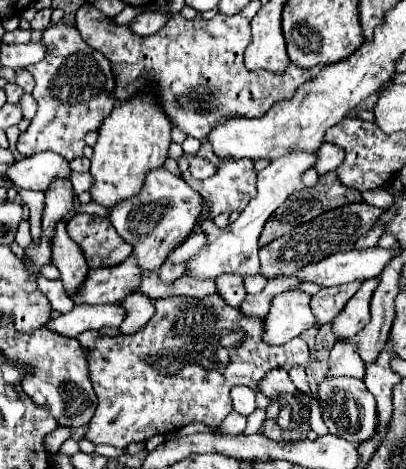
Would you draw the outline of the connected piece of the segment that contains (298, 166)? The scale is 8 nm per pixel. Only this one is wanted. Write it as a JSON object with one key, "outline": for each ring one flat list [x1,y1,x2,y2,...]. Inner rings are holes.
{"outline":[[292,152,286,154,284,158,274,160,268,168,264,168,262,172,258,172,258,194,256,198,246,206,246,210,240,214,240,218,230,224,228,228,218,228,213,220,206,218,209,209,209,203,202,198,202,210,200,216,204,219,201,223,202,230,206,230,208,234,208,246,202,248,200,254,196,254,194,258,188,260,188,276,194,278,218,278,220,274,228,272,228,274,240,274,240,276,256,276,260,270,258,264,258,236,266,224,266,220,270,218,270,214,282,206,286,202,286,198,290,194,294,194,296,190,302,190,302,174,314,166,318,154,304,154,304,152]]}

